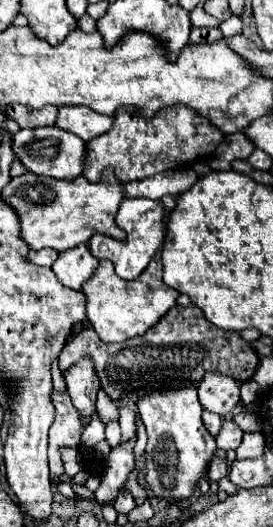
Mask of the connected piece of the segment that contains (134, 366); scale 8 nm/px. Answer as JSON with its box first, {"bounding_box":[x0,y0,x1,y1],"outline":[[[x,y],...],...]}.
{"bounding_box":[60,305,256,401],"outline":[[[196,305],[170,309],[148,333],[122,343],[104,343],[96,337],[96,331],[84,321],[80,333],[72,335],[60,353],[60,371],[70,369],[80,357],[92,357],[100,387],[112,399],[120,401],[122,395],[140,391],[144,395],[152,391],[172,391],[184,387],[196,387],[206,371],[226,373],[236,381],[248,381],[256,373],[256,351],[234,331],[222,331],[212,327]]]}

